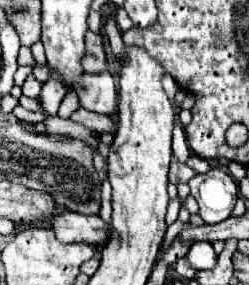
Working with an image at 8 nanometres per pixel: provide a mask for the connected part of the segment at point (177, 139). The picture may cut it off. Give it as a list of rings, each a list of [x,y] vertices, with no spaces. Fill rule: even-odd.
[[[177,123],[175,129],[172,132],[172,152],[173,156],[177,157],[179,161],[187,161],[189,159],[189,147],[187,147],[187,141],[185,141],[185,135],[183,135],[183,127]]]

